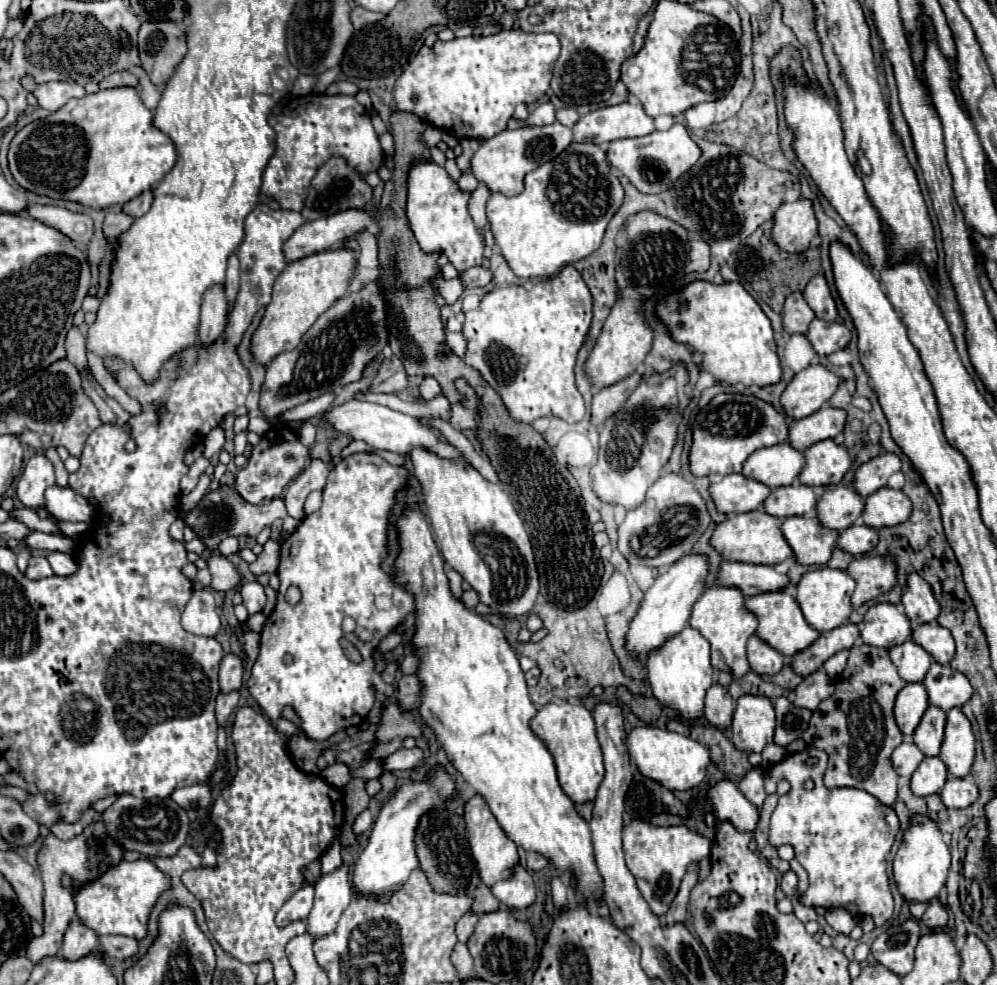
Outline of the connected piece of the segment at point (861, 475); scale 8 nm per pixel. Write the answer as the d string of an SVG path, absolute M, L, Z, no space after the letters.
M884 452L876 458L872 458L870 462L862 464L858 470L856 470L856 480L854 480L854 486L858 490L860 496L870 496L874 494L876 490L880 490L880 486L886 486L888 484L888 478L902 470L902 462L896 454L890 454L890 452Z

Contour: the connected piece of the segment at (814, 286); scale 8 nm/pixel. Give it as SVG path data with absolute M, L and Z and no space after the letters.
M822 274L814 276L808 286L804 288L804 298L806 302L810 304L810 308L814 310L816 318L822 318L822 320L836 320L838 316L838 308L836 308L836 302L830 294L830 288L828 288L828 282Z

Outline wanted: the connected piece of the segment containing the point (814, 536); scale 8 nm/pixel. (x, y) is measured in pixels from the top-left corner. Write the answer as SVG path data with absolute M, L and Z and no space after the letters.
M792 516L784 520L782 530L784 538L788 538L788 544L794 550L796 562L822 566L832 558L838 540L838 530L822 526L818 518Z

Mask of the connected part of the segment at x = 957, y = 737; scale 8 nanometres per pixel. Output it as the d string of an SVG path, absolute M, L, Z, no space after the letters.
M952 708L946 718L946 736L942 742L940 758L952 776L964 778L972 770L976 756L976 738L970 720L960 708Z

